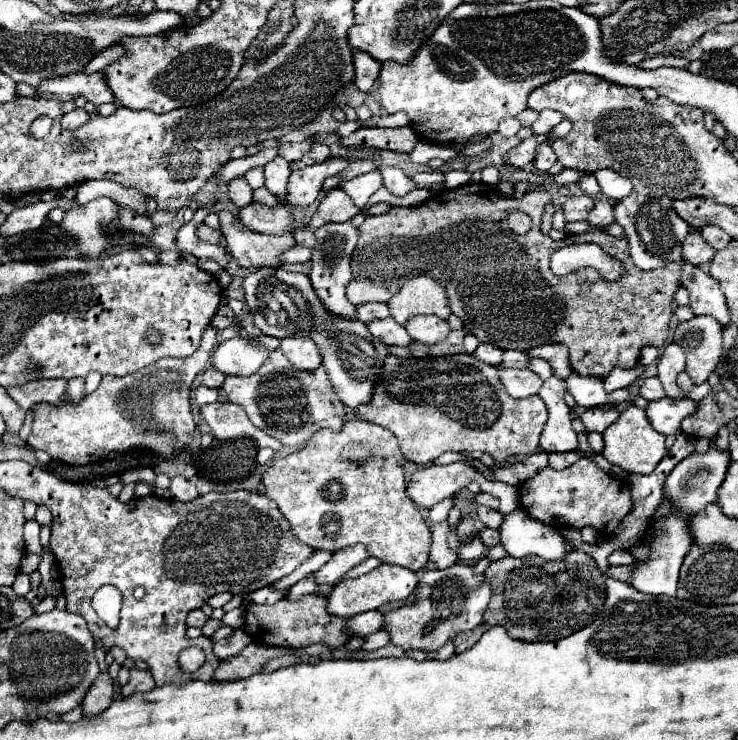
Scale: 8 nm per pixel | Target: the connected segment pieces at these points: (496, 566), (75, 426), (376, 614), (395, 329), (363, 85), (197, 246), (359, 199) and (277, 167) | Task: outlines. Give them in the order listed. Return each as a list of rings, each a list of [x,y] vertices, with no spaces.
[[[570,551],[560,561],[544,561],[540,557],[504,557],[492,561],[484,571],[484,579],[492,587],[492,599],[484,611],[482,623],[476,629],[458,633],[454,639],[456,653],[470,649],[480,635],[492,627],[500,625],[510,637],[520,641],[558,641],[576,633],[596,619],[606,601],[606,579],[620,579],[630,583],[636,567],[608,567],[600,571],[596,561],[582,551]]]
[[[208,327],[196,353],[186,359],[166,357],[126,377],[104,375],[98,389],[78,405],[36,405],[28,445],[68,465],[86,465],[112,451],[128,451],[132,447],[152,449],[164,459],[174,457],[182,447],[190,445],[196,431],[190,413],[190,387],[194,377],[208,365],[218,341],[216,333],[216,329]]]
[[[380,609],[358,613],[348,621],[348,629],[352,631],[352,635],[362,635],[362,637],[380,631],[382,625],[384,625],[384,613]]]
[[[394,317],[376,319],[376,321],[368,323],[368,331],[376,339],[384,341],[384,345],[388,345],[388,347],[392,347],[392,345],[410,345],[410,341],[412,341],[408,331],[400,323],[396,323]]]
[[[356,53],[354,55],[354,85],[356,89],[370,89],[380,73],[382,63],[372,59],[368,53]]]
[[[214,203],[200,207],[200,209],[194,213],[192,221],[186,223],[186,225],[182,225],[182,227],[178,229],[178,233],[176,233],[176,251],[178,251],[178,253],[184,253],[184,251],[186,251],[186,253],[190,253],[190,255],[194,255],[194,257],[198,257],[198,259],[200,259],[200,257],[210,257],[210,259],[216,259],[220,265],[226,267],[226,263],[230,261],[230,257],[226,257],[224,247],[222,247],[222,245],[202,243],[202,241],[196,237],[196,227],[198,227],[198,223],[204,221],[204,217],[212,211],[212,207],[214,207]]]
[[[372,171],[372,173],[366,173],[366,175],[360,175],[352,181],[342,181],[338,185],[344,193],[350,195],[350,199],[360,207],[364,209],[366,203],[368,203],[368,197],[382,187],[382,177],[378,171]]]
[[[276,157],[270,163],[264,165],[264,175],[266,175],[266,189],[276,197],[278,205],[286,203],[288,197],[288,177],[292,173],[292,163],[284,161],[284,157]]]

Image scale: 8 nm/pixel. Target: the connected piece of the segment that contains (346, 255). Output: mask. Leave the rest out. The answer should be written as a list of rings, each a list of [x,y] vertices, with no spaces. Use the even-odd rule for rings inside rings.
[[[348,221],[348,223],[326,223],[320,229],[316,229],[316,237],[318,237],[318,243],[312,249],[312,271],[310,271],[310,281],[314,285],[314,291],[324,301],[326,309],[332,315],[336,313],[342,317],[356,317],[356,307],[348,303],[344,289],[352,281],[350,257],[352,257],[356,243],[358,243],[360,231],[352,221]]]

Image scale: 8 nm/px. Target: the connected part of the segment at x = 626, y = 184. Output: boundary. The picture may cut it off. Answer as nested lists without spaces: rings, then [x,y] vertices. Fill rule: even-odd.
[[[600,169],[594,173],[594,177],[598,179],[602,195],[608,197],[610,201],[620,201],[632,191],[632,183],[612,169]]]

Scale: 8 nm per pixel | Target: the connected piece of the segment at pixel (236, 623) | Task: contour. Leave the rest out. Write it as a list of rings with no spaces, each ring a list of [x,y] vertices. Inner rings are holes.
[[[238,607],[238,609],[232,609],[230,613],[226,613],[222,617],[222,623],[230,625],[230,627],[242,627],[244,625],[244,607]]]

